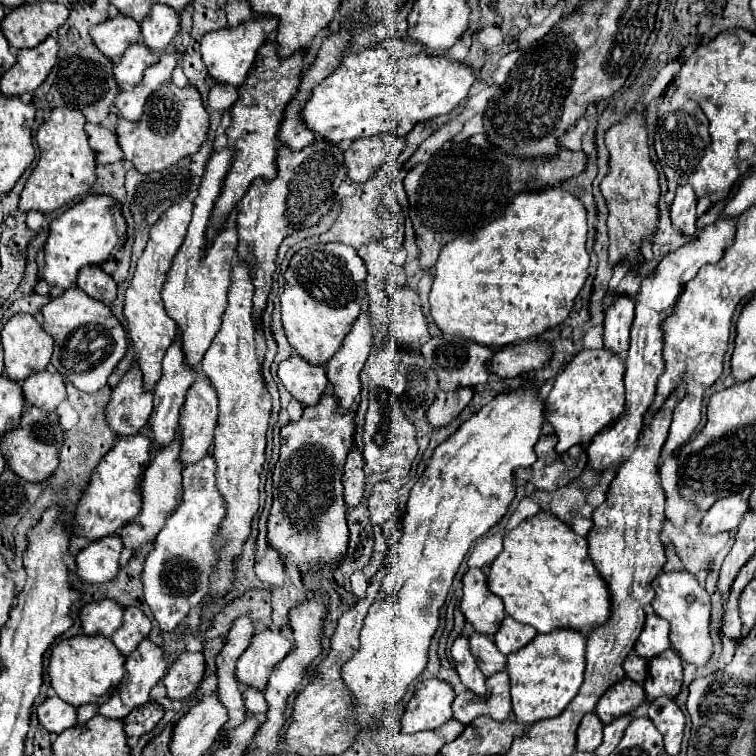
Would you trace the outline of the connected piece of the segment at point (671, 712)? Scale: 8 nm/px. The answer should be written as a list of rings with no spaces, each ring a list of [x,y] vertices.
[[[659,697],[649,703],[647,709],[649,719],[659,729],[659,733],[665,739],[665,751],[669,755],[679,755],[683,729],[685,729],[685,715],[677,707],[677,703],[669,697]]]

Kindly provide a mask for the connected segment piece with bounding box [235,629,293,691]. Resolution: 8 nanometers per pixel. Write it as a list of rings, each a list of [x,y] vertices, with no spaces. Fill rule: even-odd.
[[[263,629],[255,633],[251,645],[237,661],[237,681],[245,687],[265,691],[271,671],[289,655],[291,649],[293,643],[285,639],[285,635],[277,629]]]

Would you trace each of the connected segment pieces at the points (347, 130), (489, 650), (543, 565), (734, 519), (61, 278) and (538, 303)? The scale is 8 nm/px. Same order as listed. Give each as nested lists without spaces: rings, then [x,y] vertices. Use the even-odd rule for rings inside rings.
[[[397,39],[343,57],[341,65],[313,87],[309,101],[301,105],[301,121],[331,143],[349,143],[379,133],[405,137],[417,123],[455,109],[473,81],[475,73],[465,63],[453,63],[447,57],[433,59],[419,43]]]
[[[471,633],[469,635],[469,649],[477,661],[479,671],[489,677],[501,669],[505,669],[505,657],[497,651],[495,643],[491,637],[481,635],[481,633]]]
[[[539,511],[505,533],[503,551],[487,573],[487,587],[501,597],[509,617],[533,625],[539,633],[575,629],[587,635],[611,611],[605,581],[587,555],[587,539],[549,511]]]
[[[729,495],[713,503],[713,507],[705,513],[701,521],[701,533],[715,535],[721,531],[733,531],[741,517],[747,513],[749,503],[741,495]]]
[[[87,195],[77,205],[69,207],[63,215],[51,221],[49,239],[43,247],[45,267],[41,277],[51,287],[69,289],[77,281],[77,273],[87,265],[101,265],[111,257],[115,249],[121,249],[127,239],[127,223],[121,215],[121,207],[107,195]]]
[[[549,187],[549,189],[539,191],[539,193],[531,191],[531,193],[517,195],[499,219],[495,219],[493,223],[485,225],[483,229],[479,229],[473,235],[463,235],[463,237],[457,237],[457,239],[449,241],[441,249],[439,261],[435,265],[435,281],[433,281],[433,289],[431,289],[431,297],[429,297],[431,315],[433,315],[435,323],[437,323],[437,327],[441,329],[441,333],[467,337],[467,339],[473,339],[473,341],[477,341],[481,345],[487,345],[487,347],[505,347],[505,345],[511,345],[511,343],[517,343],[517,341],[525,341],[525,339],[537,337],[543,331],[547,331],[549,327],[559,325],[569,315],[569,311],[573,309],[573,301],[575,301],[577,293],[581,291],[581,287],[583,287],[583,283],[587,279],[589,253],[585,249],[585,243],[587,243],[587,219],[585,217],[587,217],[585,207],[575,195],[571,195],[569,191],[565,191],[561,187]]]

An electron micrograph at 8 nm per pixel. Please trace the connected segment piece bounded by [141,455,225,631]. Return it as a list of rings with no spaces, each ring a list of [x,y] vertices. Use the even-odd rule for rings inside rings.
[[[211,455],[201,459],[201,463],[183,469],[181,503],[175,513],[169,515],[165,529],[161,529],[145,559],[141,575],[143,597],[161,631],[173,631],[209,591],[209,575],[213,571],[213,563],[217,563],[213,539],[217,537],[217,525],[225,517],[225,503],[215,487],[213,471],[215,463]]]

